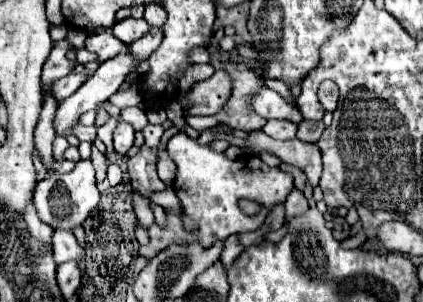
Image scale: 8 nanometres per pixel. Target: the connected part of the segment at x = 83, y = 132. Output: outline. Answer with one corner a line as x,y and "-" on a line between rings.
76,124
76,132
74,132
76,136
78,136
78,140
88,140
88,142
92,142
92,140
96,140
96,126
92,124
92,126
84,126
84,124

